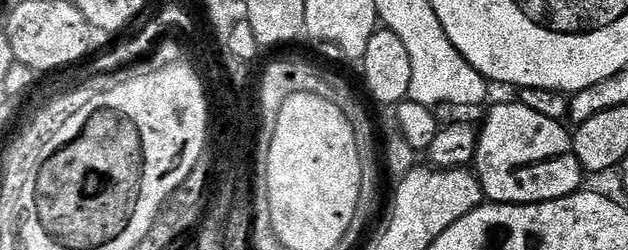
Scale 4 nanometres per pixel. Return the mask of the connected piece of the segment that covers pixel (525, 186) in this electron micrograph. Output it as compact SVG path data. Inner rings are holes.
M519 101L494 106L489 111L484 125L481 124L479 145L476 148L476 156L474 158L474 172L479 179L480 186L483 188L485 198L494 205L537 205L542 202L568 197L570 194L577 192L581 188L580 183L584 179L584 172L577 161L576 153L573 152L573 136L569 132L567 134L564 127L561 122L548 119L546 115L539 115L538 111L531 110L530 107L526 107Z

